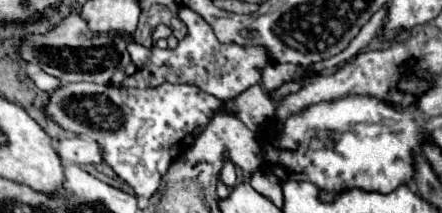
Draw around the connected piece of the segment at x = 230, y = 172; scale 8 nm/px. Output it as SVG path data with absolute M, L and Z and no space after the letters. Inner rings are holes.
M225 153L225 161L223 161L223 169L221 169L221 179L225 181L225 185L231 187L231 185L235 185L235 177L237 177L235 165L229 159L229 153Z

